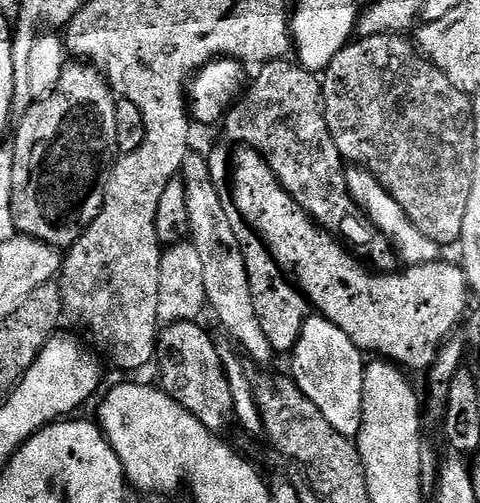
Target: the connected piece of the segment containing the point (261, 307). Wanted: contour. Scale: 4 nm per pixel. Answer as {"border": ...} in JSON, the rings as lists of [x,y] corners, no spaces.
{"border":[[[224,200],[223,206],[225,215],[229,215],[233,235],[237,235],[237,243],[241,243],[241,251],[245,255],[245,271],[249,271],[249,292],[253,295],[253,307],[257,311],[257,320],[261,323],[261,331],[265,331],[265,339],[269,339],[276,354],[290,354],[307,322],[309,302],[280,271],[278,263],[272,259],[271,252],[267,250],[259,234],[249,228],[246,219],[237,211],[234,200]]]}

